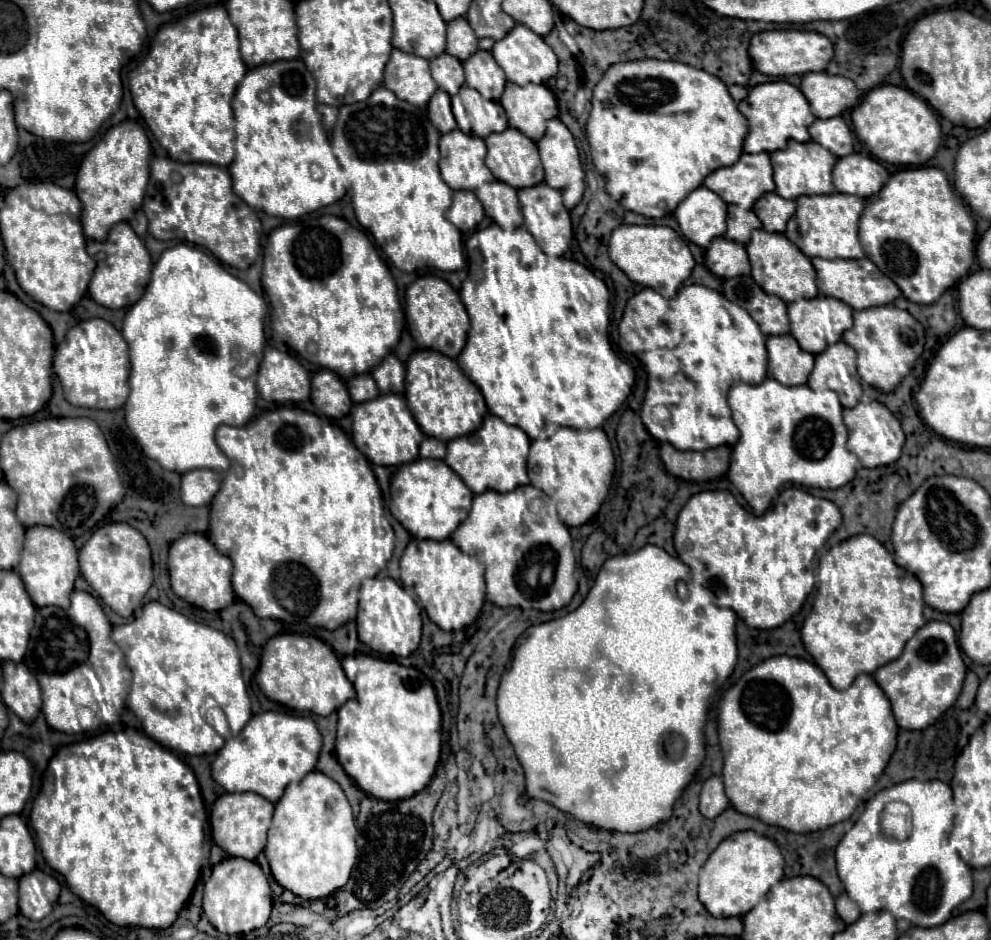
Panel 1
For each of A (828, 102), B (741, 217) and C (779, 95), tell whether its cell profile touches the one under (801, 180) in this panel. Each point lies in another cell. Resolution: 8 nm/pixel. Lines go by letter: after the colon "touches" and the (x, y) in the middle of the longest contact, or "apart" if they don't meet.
A: apart
B: apart
C: touches (787, 143)

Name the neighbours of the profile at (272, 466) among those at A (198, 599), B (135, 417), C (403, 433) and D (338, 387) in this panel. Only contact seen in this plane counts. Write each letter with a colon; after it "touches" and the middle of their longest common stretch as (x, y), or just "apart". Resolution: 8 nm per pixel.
A: touches (231, 564)
B: touches (220, 447)
C: touches (360, 450)
D: touches (325, 418)

